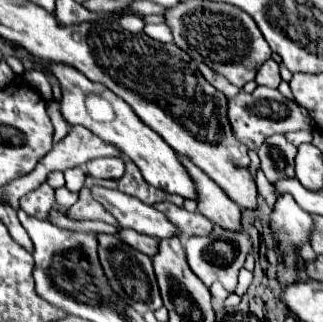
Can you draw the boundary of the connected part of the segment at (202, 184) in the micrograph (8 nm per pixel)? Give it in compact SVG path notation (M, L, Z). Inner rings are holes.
M178 154L178 158L182 160L182 166L188 170L190 178L194 180L198 194L198 212L210 218L212 222L220 224L222 228L238 230L240 206L236 206L232 198L228 198L228 194L224 194L224 190L220 190L220 186L216 186L216 182L212 182L190 158L184 158L182 154Z

